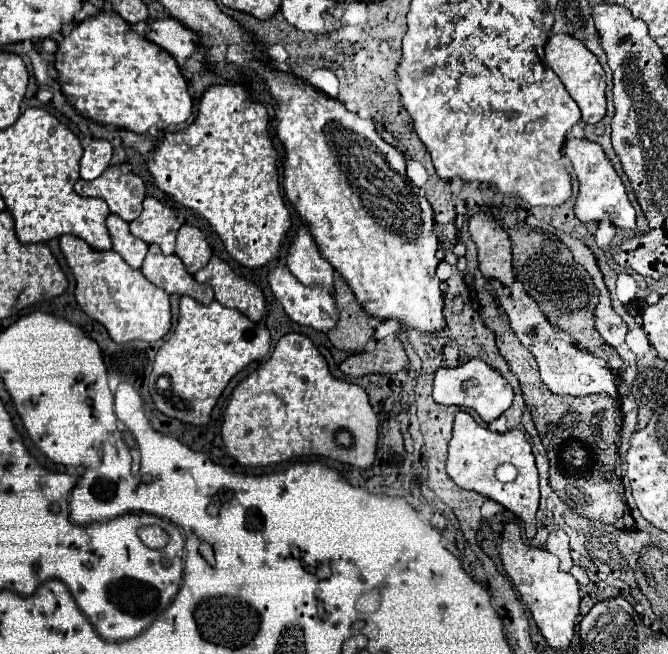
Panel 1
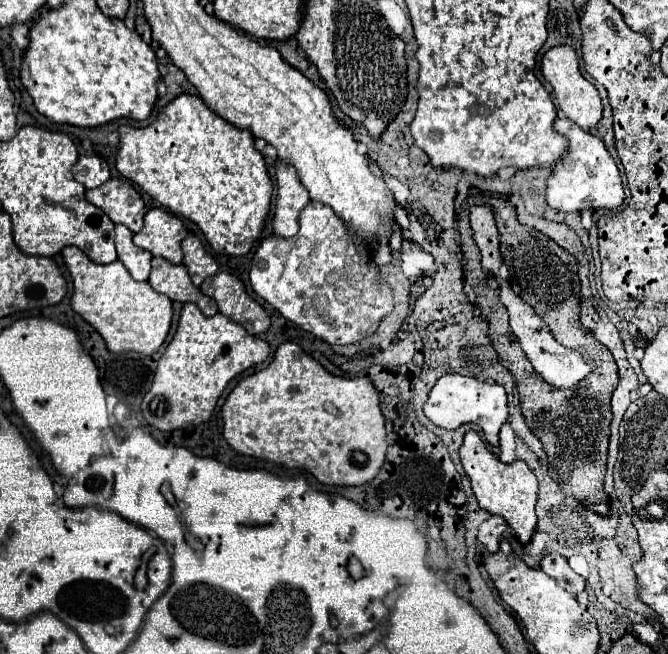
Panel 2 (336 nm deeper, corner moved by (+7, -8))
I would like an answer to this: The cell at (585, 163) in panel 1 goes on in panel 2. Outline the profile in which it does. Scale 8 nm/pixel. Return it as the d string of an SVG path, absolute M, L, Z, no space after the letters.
M559 117L553 123L557 133L563 133L569 141L567 153L559 163L555 163L549 179L547 179L547 203L561 211L583 211L583 209L615 209L623 203L623 187L619 169L605 149L603 141L591 133L585 133L577 123L567 117Z

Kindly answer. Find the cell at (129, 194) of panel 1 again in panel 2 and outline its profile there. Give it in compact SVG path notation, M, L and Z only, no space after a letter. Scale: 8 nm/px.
M109 179L97 189L87 191L87 201L103 209L113 223L129 227L133 233L139 233L145 217L145 203L139 193L125 179Z

